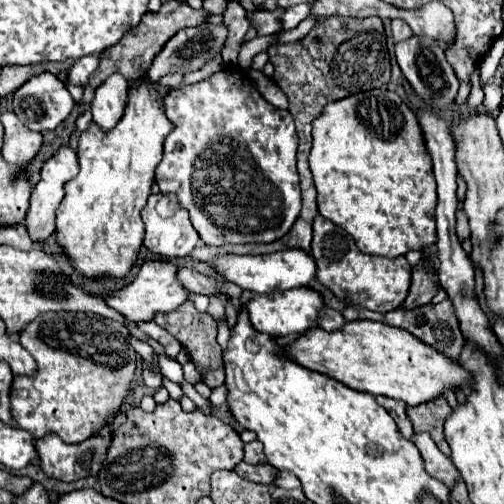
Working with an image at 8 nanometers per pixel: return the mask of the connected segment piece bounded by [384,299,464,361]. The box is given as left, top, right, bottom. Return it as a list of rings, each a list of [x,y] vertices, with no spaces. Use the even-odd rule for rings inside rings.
[[[444,299],[438,305],[422,305],[416,309],[396,309],[384,315],[386,323],[410,331],[422,343],[430,345],[436,351],[442,351],[452,361],[458,361],[464,337],[458,327],[458,319],[450,299]]]

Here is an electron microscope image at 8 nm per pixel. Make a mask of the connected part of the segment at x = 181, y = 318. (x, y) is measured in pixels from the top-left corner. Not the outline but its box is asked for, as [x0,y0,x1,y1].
[154,301,222,371]

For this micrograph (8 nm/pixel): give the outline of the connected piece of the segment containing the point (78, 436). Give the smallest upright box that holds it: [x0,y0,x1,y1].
[10,313,136,443]

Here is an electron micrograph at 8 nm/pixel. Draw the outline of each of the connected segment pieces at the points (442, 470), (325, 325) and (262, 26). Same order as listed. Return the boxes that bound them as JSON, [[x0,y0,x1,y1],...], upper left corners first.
[[410,433,460,487],[320,307,346,331],[246,9,284,35]]

